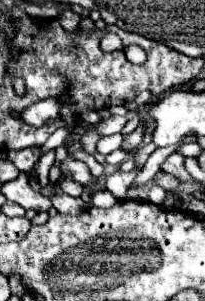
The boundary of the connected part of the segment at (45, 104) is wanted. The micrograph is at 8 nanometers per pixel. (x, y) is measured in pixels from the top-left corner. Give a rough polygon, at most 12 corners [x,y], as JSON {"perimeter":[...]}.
{"perimeter":[[54,99],[24,109],[20,119],[32,127],[44,127],[60,117]]}

